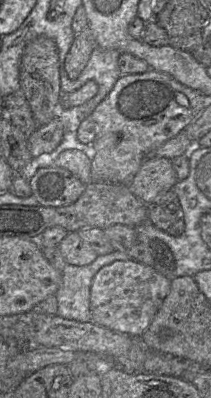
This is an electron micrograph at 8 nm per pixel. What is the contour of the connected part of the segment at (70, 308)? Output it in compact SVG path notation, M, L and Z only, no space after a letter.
M114 250L110 254L99 255L89 265L67 264L62 271L61 285L55 294L58 303L56 315L69 320L90 322L90 289L93 277L106 265L130 259L127 254Z

